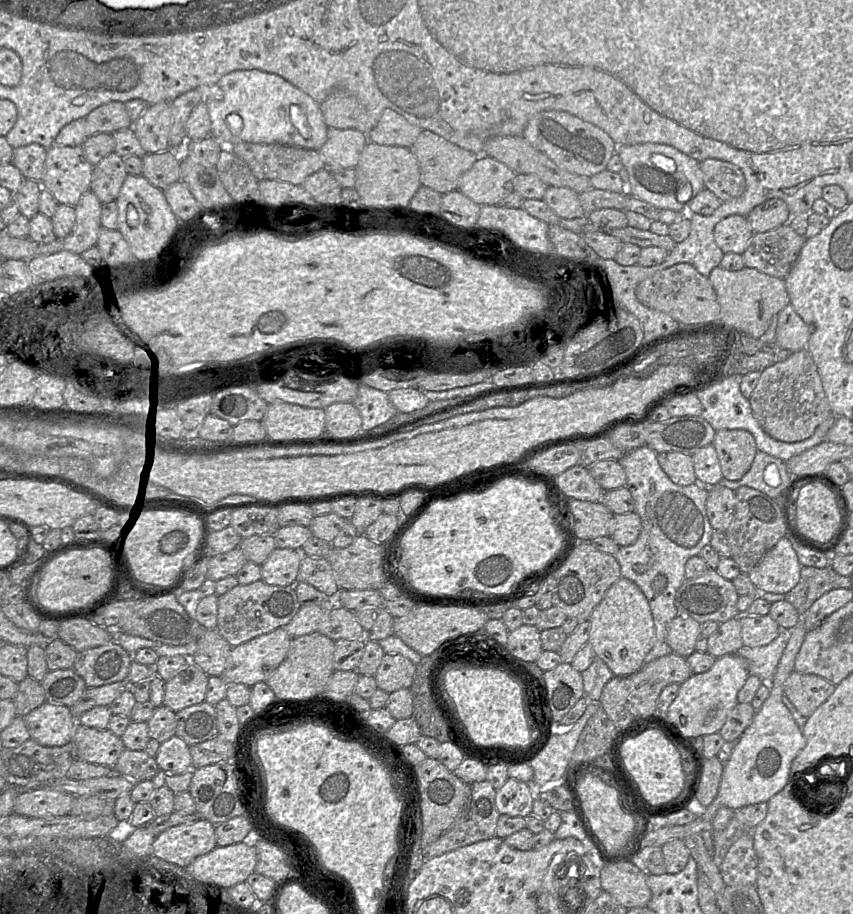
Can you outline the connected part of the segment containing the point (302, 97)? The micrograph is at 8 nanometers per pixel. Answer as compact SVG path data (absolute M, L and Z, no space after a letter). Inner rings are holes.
M236 70L206 90L205 102L211 120L211 135L222 147L241 142L282 144L319 151L328 127L320 105L282 77L260 70Z

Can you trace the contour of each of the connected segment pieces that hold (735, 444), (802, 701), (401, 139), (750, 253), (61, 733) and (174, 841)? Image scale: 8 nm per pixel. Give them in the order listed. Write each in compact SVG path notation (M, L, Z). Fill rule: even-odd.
M743 429L716 431L712 442L723 478L740 480L750 469L758 451L753 435Z
M793 671L784 683L784 695L801 715L809 718L833 694L835 687L818 675Z
M385 109L368 141L379 145L410 148L423 130L392 109Z
M789 225L755 233L742 254L745 267L772 277L785 279L797 261L806 239Z
M47 701L23 719L30 739L48 747L59 747L72 741L77 725L77 717L70 707Z
M199 818L193 823L179 824L158 834L153 842L153 855L186 868L197 857L207 854L216 846L215 825L206 819Z

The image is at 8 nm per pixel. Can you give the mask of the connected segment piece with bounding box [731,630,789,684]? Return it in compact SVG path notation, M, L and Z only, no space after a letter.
M782 631L776 637L774 641L765 646L748 648L743 646L736 654L731 655L739 655L747 662L747 668L749 671L749 675L757 676L762 683L771 683L771 680L776 672L780 659L783 655L783 652L786 648L786 645L789 640L789 631Z

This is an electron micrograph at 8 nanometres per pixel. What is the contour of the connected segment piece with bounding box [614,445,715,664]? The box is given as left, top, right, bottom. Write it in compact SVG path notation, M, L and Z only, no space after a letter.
M644 445L624 455L617 461L623 467L626 474L626 487L630 490L634 499L634 511L641 519L642 530L635 543L622 546L614 555L617 559L621 576L633 581L644 593L648 600L655 625L655 643L644 658L644 664L655 659L671 654L672 649L667 643L667 631L669 623L678 616L676 607L676 594L686 580L685 565L693 556L699 555L701 550L710 545L713 528L706 514L706 500L711 487L715 485L701 485L696 478L695 483L680 486L673 483L663 471L653 449Z

